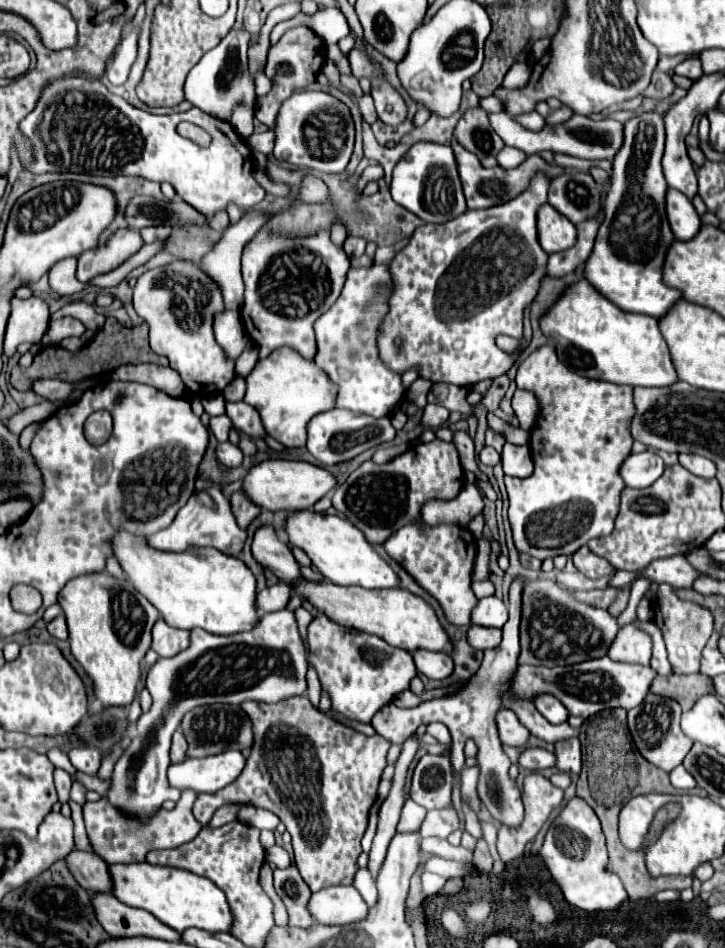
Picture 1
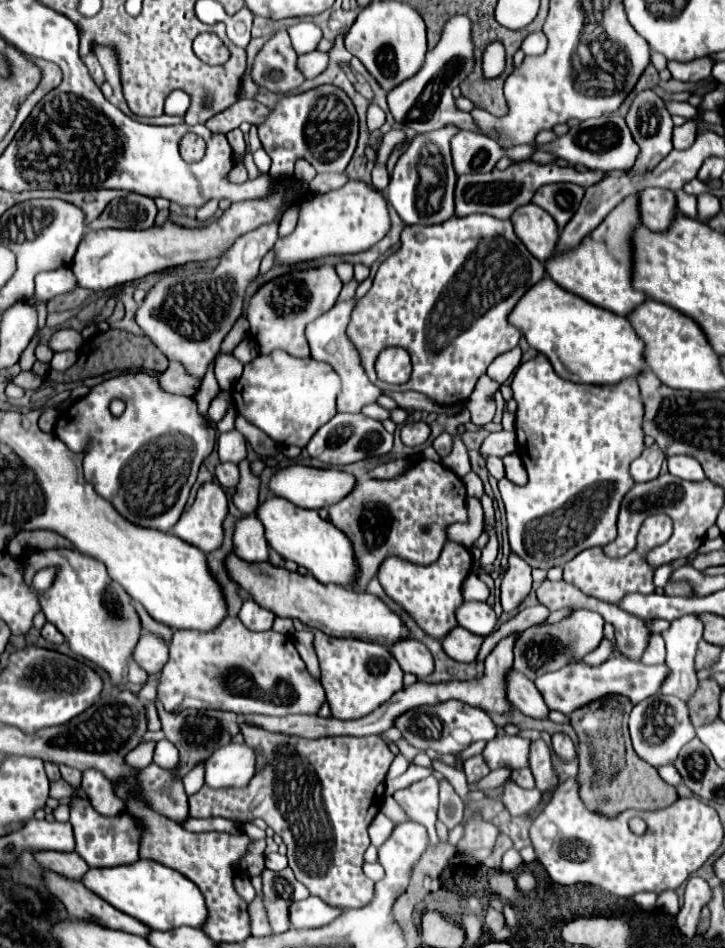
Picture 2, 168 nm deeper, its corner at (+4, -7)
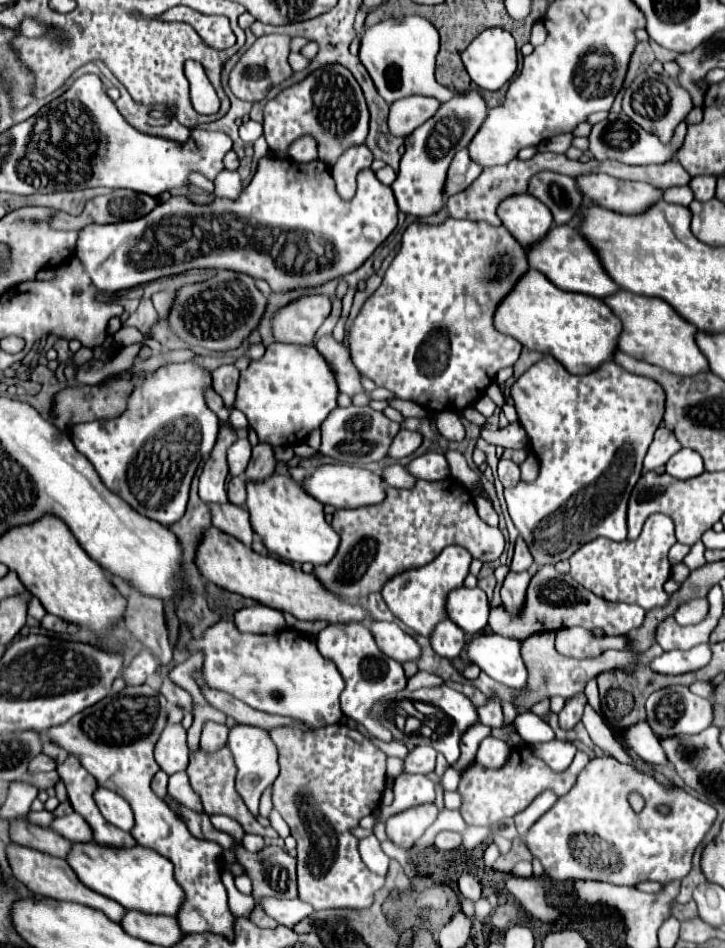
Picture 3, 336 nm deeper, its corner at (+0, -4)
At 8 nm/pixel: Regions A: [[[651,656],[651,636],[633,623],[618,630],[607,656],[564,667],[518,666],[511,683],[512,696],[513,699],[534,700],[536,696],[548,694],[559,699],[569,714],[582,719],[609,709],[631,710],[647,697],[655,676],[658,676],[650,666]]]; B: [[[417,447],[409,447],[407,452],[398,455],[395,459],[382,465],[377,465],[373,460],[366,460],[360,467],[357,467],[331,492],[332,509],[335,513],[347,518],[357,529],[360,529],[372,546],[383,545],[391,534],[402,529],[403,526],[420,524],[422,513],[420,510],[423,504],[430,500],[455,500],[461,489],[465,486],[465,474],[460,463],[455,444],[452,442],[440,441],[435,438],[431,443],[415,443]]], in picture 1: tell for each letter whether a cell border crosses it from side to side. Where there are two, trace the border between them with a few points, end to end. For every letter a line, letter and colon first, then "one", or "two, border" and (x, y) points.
A: two, border (607, 656), (613, 660), (649, 665)
B: one

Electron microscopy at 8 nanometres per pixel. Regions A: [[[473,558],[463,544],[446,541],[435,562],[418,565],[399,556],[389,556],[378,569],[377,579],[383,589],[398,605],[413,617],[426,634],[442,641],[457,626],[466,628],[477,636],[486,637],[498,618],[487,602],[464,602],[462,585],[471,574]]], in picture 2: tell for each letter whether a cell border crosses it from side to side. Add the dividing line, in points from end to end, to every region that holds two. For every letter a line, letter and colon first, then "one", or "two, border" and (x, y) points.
A: two, border (464, 602), (458, 606), (455, 612), (459, 625)

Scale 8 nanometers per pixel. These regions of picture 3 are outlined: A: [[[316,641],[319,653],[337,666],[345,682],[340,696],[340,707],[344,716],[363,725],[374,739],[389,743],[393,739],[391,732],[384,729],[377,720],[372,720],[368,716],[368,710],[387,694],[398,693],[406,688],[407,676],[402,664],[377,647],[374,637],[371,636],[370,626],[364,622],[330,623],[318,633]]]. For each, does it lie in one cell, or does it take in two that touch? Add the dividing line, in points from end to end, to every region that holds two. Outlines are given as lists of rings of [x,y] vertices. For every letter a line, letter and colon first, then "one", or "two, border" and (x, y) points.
A: one

